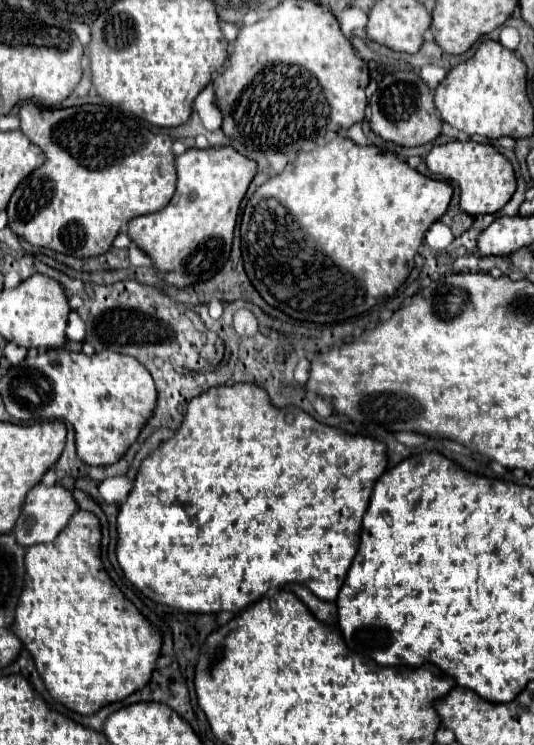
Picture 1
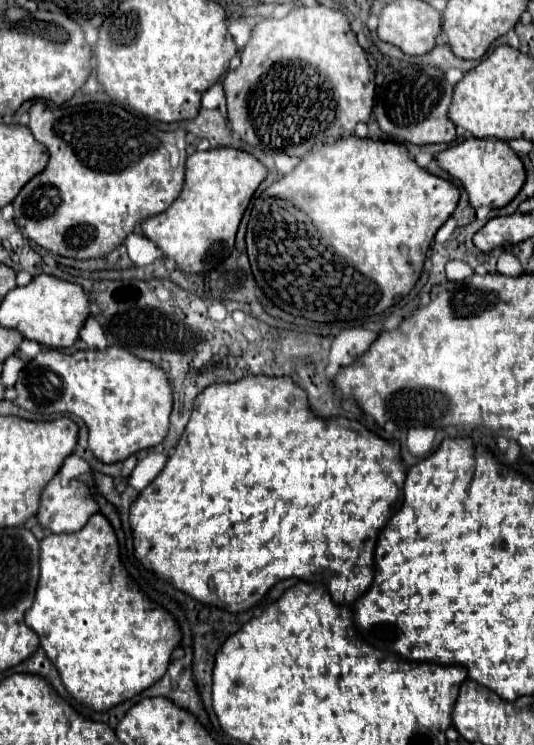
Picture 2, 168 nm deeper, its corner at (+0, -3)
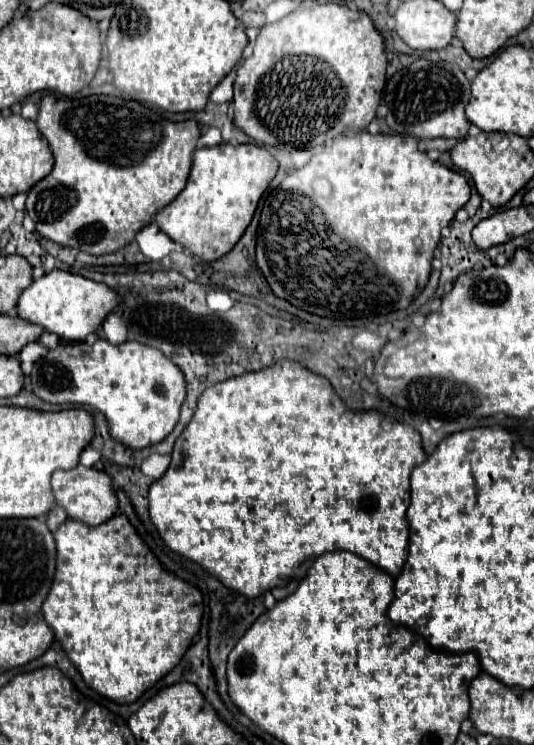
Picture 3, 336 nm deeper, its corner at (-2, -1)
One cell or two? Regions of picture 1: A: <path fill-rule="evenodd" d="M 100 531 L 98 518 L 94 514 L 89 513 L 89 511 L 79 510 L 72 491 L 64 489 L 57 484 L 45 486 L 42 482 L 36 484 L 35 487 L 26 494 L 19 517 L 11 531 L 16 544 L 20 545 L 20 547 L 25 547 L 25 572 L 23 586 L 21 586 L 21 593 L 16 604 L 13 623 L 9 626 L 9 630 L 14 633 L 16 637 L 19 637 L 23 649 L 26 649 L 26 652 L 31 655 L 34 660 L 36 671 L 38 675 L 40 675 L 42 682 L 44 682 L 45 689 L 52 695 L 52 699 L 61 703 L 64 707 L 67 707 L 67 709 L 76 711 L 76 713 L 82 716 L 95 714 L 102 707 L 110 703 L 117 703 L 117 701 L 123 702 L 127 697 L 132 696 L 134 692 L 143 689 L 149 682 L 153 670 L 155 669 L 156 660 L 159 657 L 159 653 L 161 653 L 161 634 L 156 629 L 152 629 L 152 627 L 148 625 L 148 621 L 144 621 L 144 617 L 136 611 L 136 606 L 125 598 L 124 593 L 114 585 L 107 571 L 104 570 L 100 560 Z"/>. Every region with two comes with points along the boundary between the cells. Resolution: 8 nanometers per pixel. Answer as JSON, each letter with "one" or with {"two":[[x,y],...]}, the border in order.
{"A":{"two":[[78,510],[69,517],[54,538],[25,548]]}}

